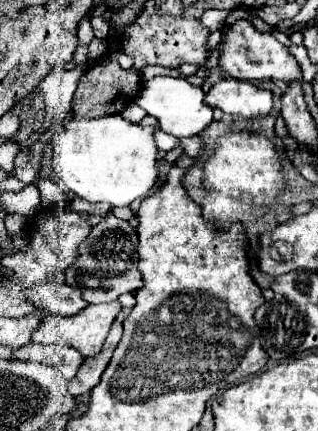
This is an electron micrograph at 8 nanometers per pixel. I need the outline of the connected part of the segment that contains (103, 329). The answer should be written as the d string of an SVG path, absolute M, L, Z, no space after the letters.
M119 301L111 303L99 303L99 305L87 305L81 313L71 317L59 317L59 315L47 315L41 319L39 327L33 331L31 341L33 343L45 343L45 345L67 345L77 349L83 357L95 357L101 351L101 345L109 333L109 327L113 325L117 313L121 311Z

